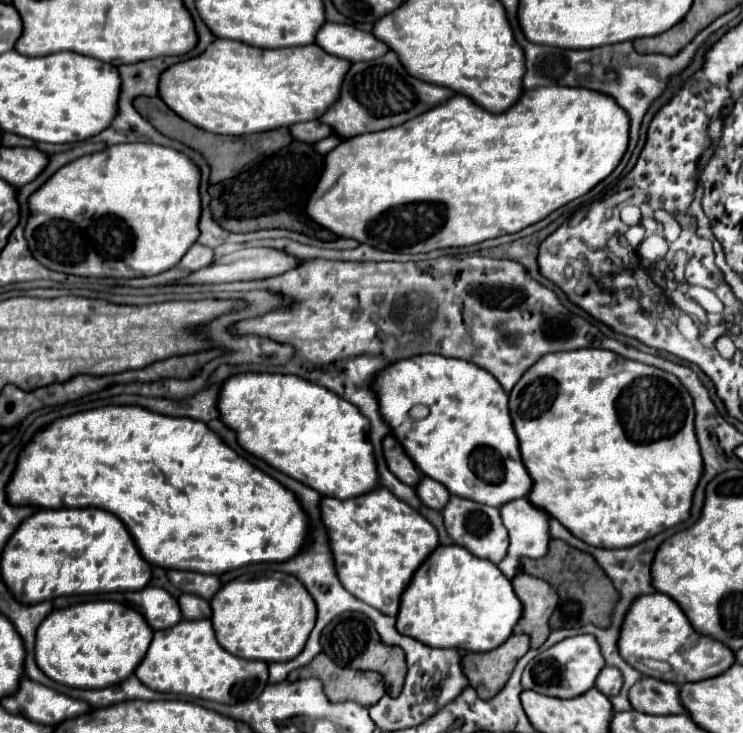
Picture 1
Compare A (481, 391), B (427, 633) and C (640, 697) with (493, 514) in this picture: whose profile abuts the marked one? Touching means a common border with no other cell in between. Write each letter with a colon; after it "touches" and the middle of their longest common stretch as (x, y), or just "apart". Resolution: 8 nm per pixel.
A: touches (475, 501)
B: touches (473, 554)
C: apart

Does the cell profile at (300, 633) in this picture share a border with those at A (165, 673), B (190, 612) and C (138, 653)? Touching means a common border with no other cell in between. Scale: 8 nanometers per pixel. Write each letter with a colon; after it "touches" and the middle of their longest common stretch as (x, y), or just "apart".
A: touches (228, 651)
B: touches (211, 609)
C: apart

